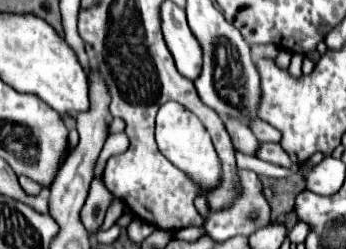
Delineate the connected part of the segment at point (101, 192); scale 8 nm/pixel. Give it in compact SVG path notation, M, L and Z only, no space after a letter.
M95 179L91 183L89 197L87 197L87 201L83 205L83 211L81 211L81 221L87 227L87 231L95 233L103 225L105 211L109 207L111 199L115 199L115 197L109 193L109 189L103 183L103 179Z

